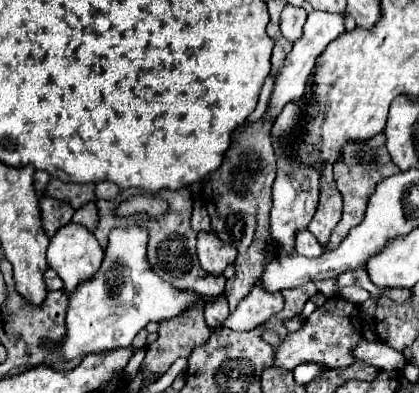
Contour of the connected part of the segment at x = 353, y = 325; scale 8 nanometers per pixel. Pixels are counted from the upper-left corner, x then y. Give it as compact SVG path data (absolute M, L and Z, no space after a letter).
M332 296L310 314L310 318L304 322L304 326L298 332L288 334L286 338L280 338L274 330L266 330L262 338L274 348L276 368L294 370L296 366L306 362L314 362L322 368L346 368L356 362L354 348L362 340L360 306L342 296Z

